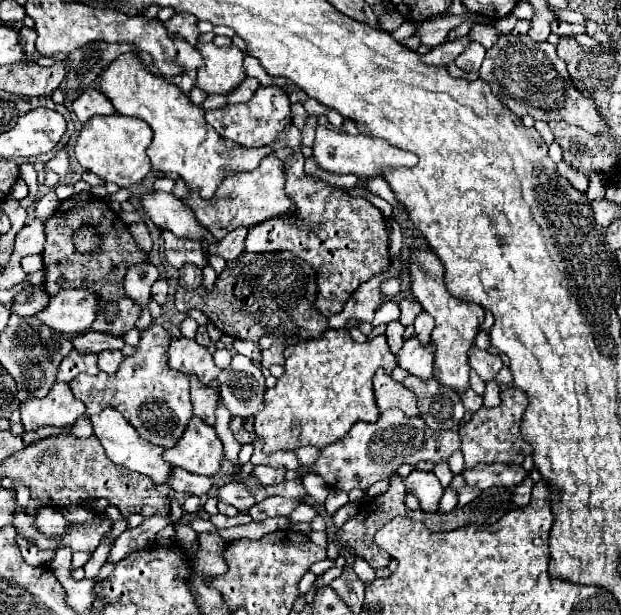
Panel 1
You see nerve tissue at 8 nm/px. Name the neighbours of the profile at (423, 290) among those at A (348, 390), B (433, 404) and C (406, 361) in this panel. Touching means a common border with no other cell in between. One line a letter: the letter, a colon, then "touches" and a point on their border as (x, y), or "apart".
A: apart
B: touches (441, 385)
C: touches (433, 360)

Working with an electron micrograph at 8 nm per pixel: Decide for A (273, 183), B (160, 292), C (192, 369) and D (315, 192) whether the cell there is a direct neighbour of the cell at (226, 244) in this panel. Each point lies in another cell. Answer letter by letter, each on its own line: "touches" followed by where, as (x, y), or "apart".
A: touches (231, 231)
B: apart
C: apart
D: touches (244, 240)

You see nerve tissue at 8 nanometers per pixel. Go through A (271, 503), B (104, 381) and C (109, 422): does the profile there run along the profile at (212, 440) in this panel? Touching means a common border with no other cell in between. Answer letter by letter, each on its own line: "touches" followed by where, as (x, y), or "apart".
A: apart
B: touches (182, 435)
C: touches (166, 460)

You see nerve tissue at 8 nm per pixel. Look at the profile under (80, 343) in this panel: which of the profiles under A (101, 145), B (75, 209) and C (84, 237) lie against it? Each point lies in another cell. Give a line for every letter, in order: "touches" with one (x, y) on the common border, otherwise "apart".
A: apart
B: touches (105, 333)
C: apart

